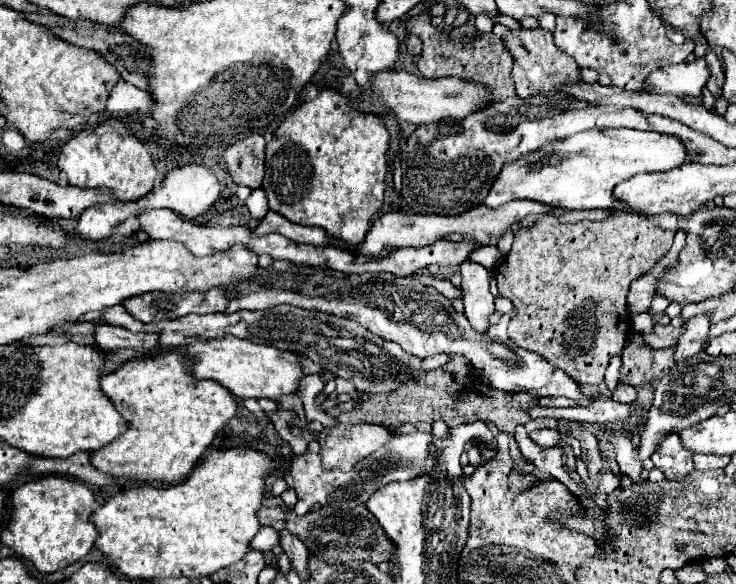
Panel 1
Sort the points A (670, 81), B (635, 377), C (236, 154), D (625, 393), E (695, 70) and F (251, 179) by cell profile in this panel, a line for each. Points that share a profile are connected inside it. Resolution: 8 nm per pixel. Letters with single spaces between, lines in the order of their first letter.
A E
B
C F
D

